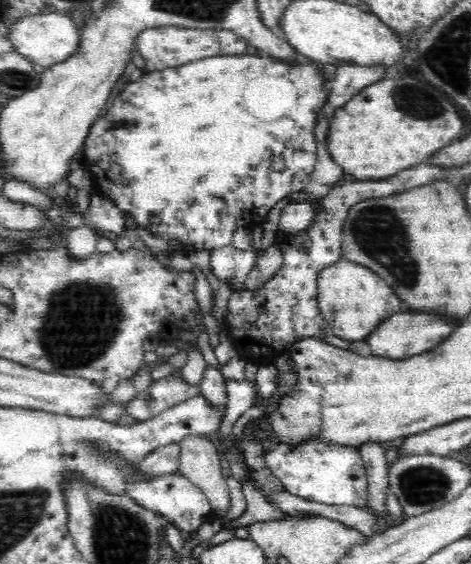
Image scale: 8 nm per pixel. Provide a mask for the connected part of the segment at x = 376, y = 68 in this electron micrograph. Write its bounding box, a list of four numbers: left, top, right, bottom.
[328,65,385,116]

